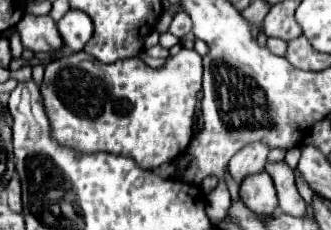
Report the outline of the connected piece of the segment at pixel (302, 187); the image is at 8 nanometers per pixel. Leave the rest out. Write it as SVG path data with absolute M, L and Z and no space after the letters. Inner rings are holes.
M297 167L294 169L294 176L299 194L303 197L307 205L310 206L313 198L313 192L310 189L308 183L302 178Z

